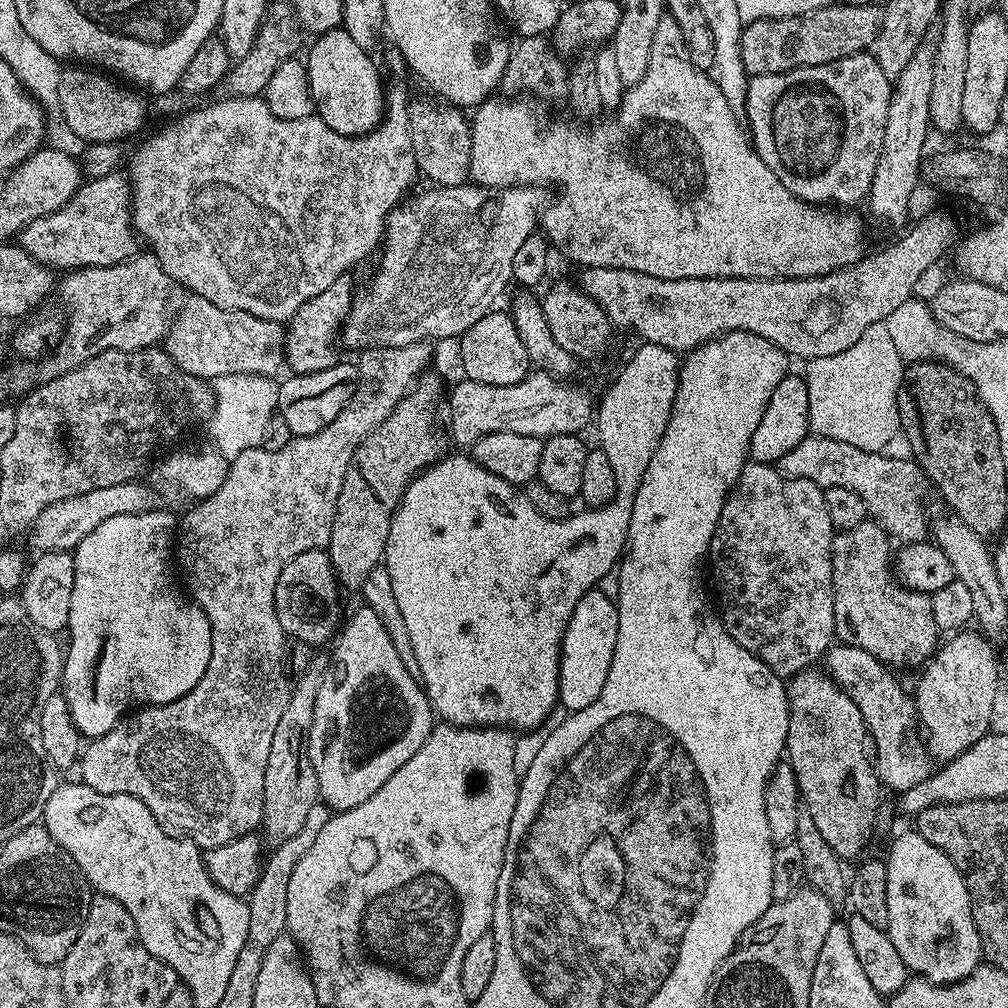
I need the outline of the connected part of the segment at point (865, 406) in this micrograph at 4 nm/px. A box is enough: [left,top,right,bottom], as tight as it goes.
[804,322,905,452]

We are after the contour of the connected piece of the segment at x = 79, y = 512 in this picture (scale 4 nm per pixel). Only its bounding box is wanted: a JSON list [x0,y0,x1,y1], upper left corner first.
[30,482,157,553]

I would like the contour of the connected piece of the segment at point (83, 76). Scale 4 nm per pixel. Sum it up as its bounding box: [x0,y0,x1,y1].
[58,66,146,143]

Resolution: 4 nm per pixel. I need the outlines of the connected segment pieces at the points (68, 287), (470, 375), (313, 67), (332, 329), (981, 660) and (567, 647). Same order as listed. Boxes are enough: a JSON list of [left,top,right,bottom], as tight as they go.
[[51,254,174,376],[459,310,530,386],[306,27,386,136],[284,274,354,376],[914,630,1000,762],[560,590,618,713]]

